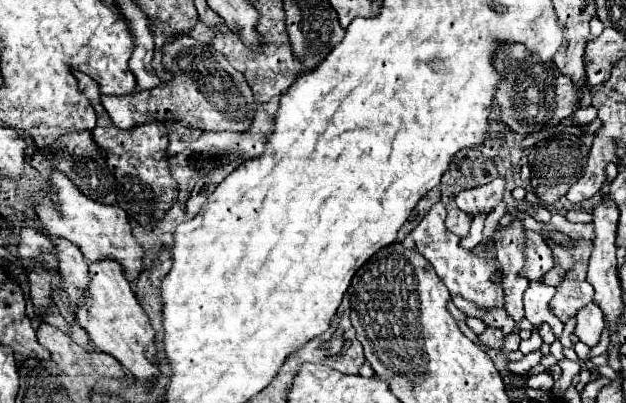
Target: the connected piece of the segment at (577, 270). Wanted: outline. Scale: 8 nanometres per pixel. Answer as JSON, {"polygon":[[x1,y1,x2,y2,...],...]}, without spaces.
{"polygon":[[581,241,581,251,573,257,573,267,563,275,563,281,555,287,557,293,549,303,551,313,567,323,593,299,593,287,587,281,587,263,591,255,591,241]]}

